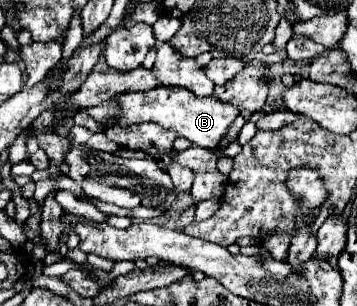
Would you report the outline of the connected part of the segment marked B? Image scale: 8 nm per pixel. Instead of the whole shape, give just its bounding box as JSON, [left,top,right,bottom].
[119,86,239,148]

